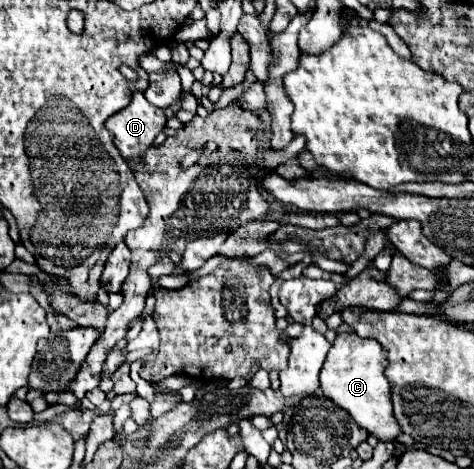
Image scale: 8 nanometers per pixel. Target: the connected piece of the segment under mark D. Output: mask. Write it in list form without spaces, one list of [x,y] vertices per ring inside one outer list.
[[[134,91],[132,103],[106,121],[106,129],[114,135],[114,143],[122,157],[138,159],[158,133],[166,127],[166,115],[160,107],[146,101],[140,91]]]

